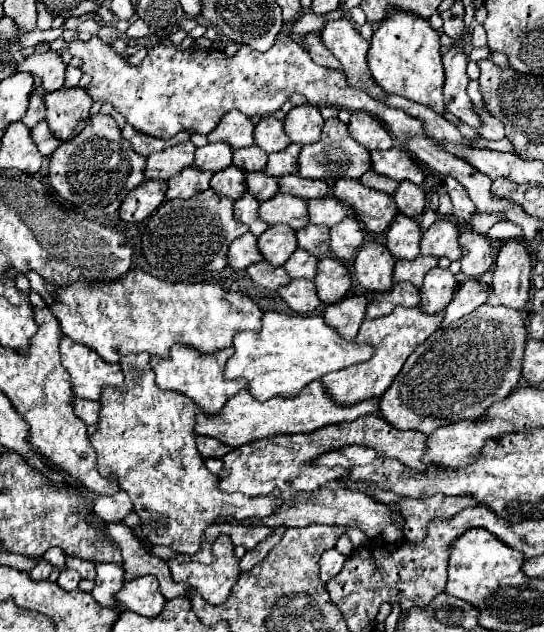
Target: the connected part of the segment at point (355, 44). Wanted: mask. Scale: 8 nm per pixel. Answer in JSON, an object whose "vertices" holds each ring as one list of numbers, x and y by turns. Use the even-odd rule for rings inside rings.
{"vertices":[[349,19,327,21,321,29,323,45,341,61,349,85,369,93,373,99,385,99,385,91,373,81,371,71,367,67,367,51,369,43,357,33]]}

